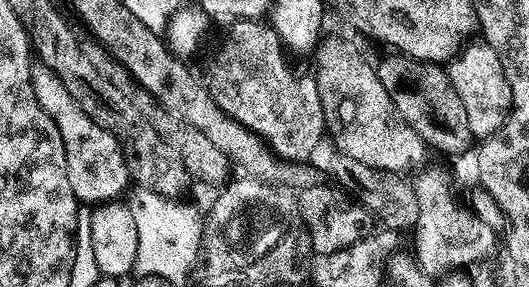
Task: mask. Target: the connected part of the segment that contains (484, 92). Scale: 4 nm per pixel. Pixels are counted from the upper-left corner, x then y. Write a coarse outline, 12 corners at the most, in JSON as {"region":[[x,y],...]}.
{"region":[[485,42],[446,72],[477,140],[503,126],[511,87]]}

